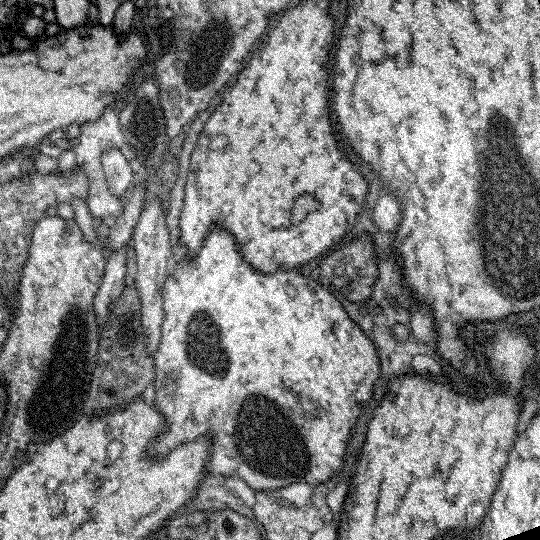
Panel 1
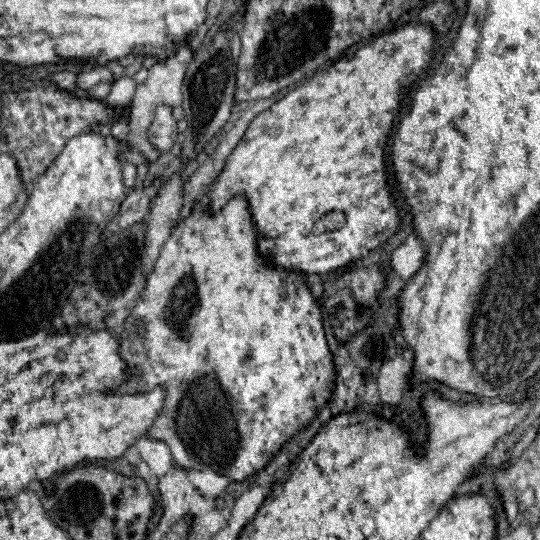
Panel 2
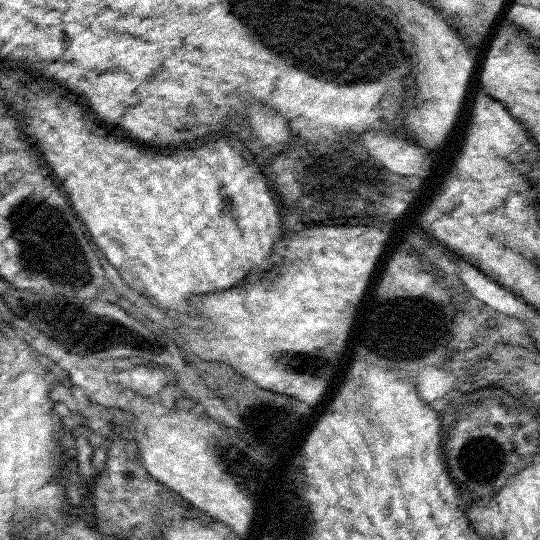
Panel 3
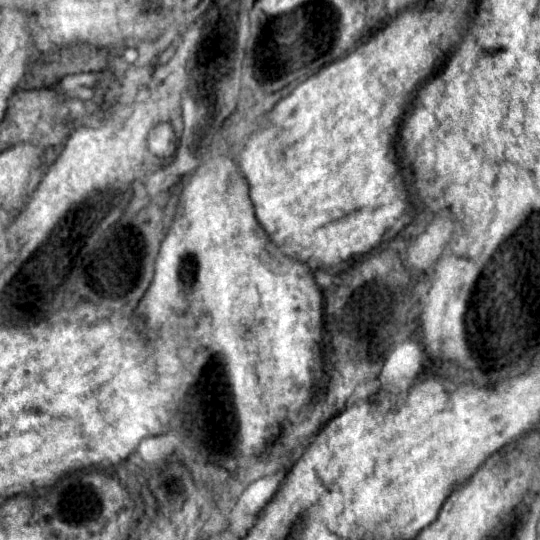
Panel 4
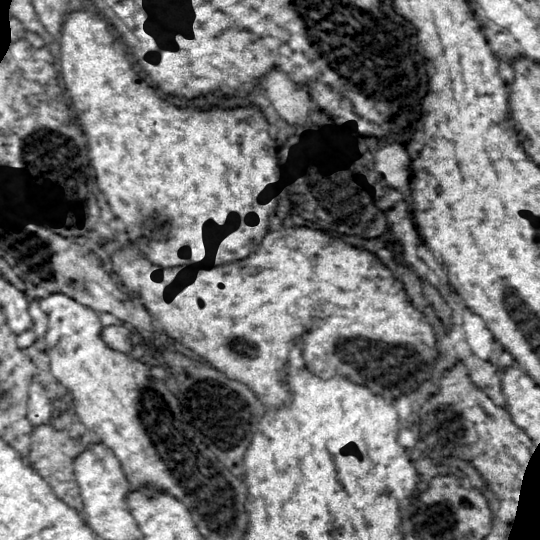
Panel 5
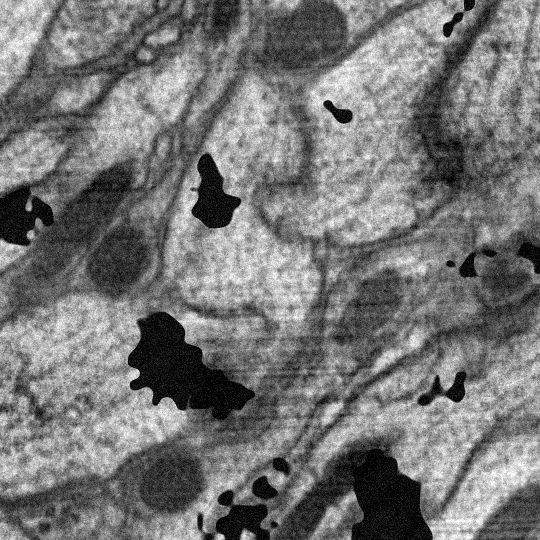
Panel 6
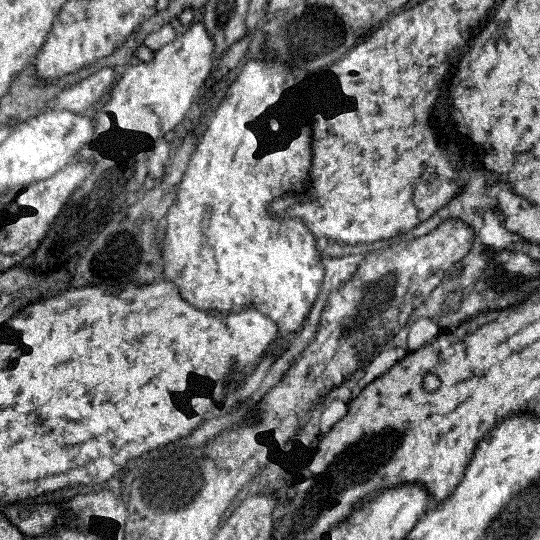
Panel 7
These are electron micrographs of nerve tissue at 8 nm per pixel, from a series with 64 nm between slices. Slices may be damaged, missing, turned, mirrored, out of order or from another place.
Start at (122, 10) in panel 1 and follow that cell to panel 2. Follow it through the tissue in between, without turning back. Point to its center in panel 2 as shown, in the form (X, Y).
(164, 86)

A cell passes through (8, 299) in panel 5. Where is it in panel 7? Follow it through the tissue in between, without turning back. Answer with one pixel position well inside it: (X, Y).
(164, 36)

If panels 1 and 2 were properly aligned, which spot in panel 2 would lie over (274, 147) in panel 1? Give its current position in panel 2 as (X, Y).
(320, 157)

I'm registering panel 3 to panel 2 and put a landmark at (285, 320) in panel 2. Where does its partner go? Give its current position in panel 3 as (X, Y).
(337, 264)

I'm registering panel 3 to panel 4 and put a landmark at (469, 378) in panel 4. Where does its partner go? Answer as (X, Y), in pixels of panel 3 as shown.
(400, 81)

